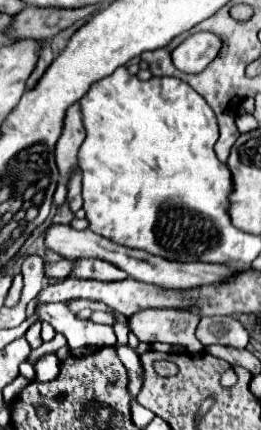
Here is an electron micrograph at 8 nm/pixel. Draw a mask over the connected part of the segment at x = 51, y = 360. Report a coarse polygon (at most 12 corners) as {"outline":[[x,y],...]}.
{"outline":[[47,353],[37,361],[37,381],[59,375],[59,359]]}

